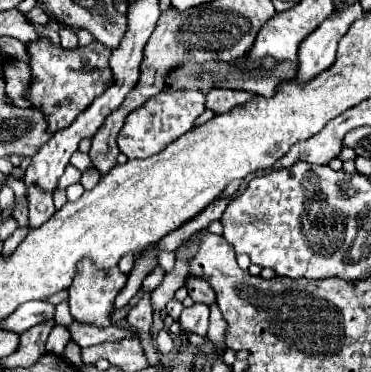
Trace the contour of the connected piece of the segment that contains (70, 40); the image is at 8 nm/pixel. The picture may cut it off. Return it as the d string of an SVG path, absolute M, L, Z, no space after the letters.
M68 28L59 32L60 43L63 48L75 49L79 46L77 36Z

